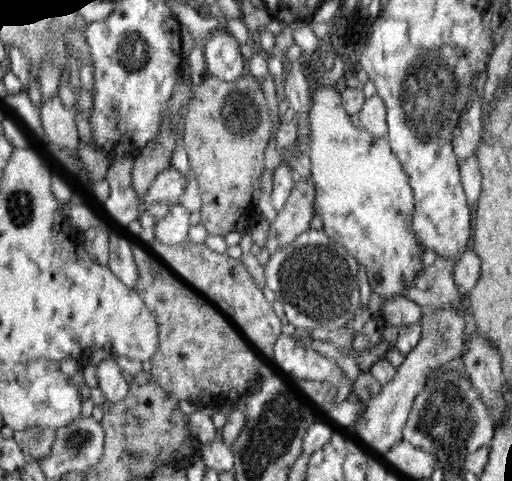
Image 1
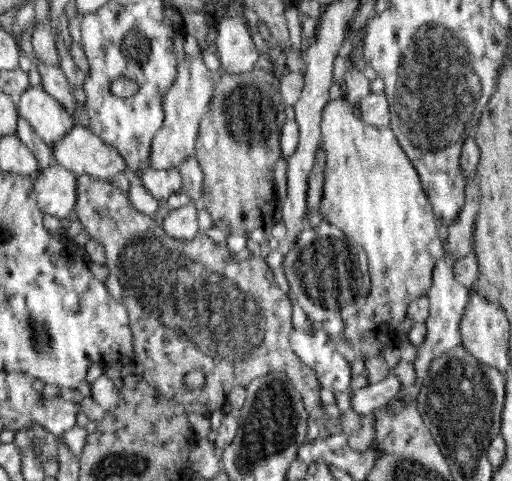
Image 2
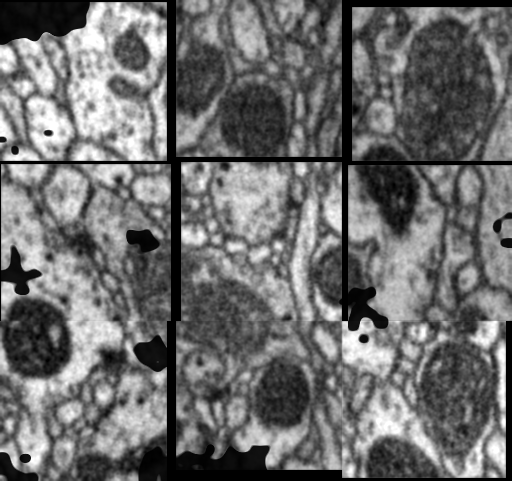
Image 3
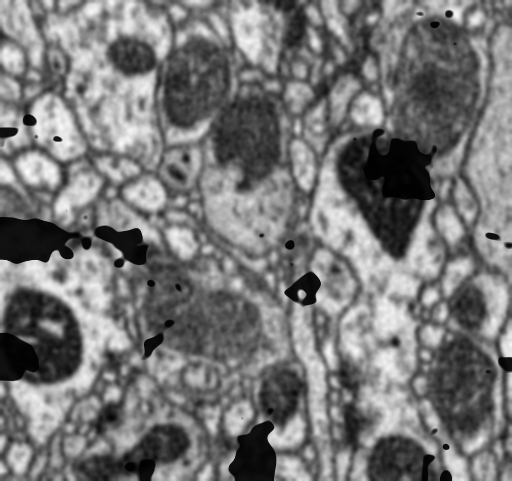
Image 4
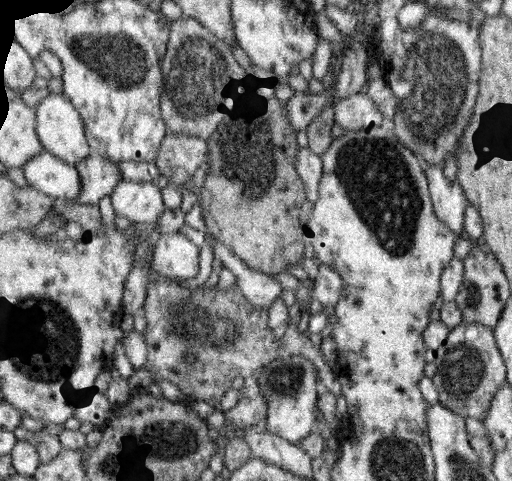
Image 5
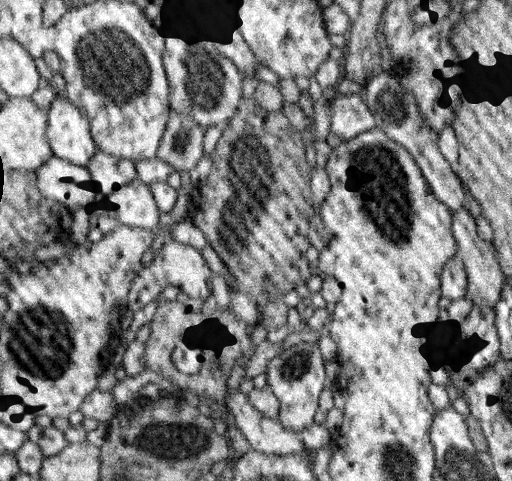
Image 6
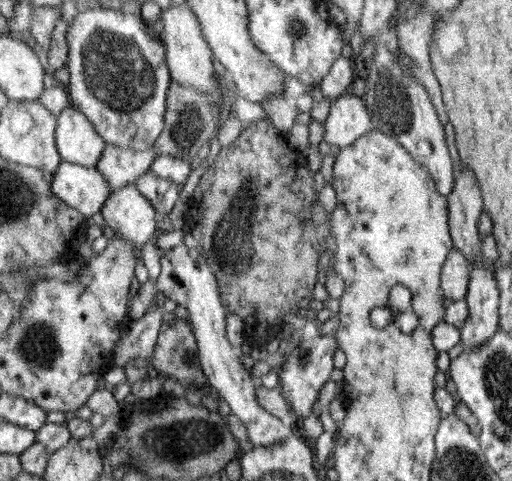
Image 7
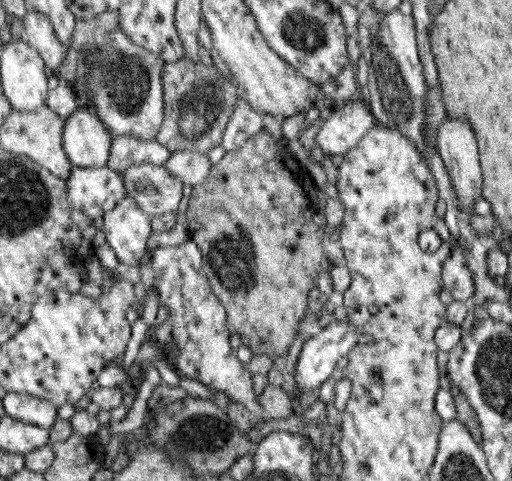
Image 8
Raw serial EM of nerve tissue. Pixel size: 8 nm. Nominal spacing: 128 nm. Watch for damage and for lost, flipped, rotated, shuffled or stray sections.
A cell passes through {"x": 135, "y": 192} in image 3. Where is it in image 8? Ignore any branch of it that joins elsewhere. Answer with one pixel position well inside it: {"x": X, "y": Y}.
{"x": 127, "y": 227}

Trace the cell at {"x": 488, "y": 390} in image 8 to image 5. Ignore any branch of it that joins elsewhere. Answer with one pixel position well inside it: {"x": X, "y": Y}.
{"x": 511, "y": 414}

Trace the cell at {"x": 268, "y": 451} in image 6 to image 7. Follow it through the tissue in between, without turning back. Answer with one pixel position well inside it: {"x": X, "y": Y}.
{"x": 186, "y": 276}

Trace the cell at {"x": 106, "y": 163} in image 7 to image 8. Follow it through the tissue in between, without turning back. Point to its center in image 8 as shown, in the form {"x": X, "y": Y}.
{"x": 127, "y": 150}

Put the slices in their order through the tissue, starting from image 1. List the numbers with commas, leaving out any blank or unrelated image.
1, 2, 3, 4, 5, 6, 7, 8

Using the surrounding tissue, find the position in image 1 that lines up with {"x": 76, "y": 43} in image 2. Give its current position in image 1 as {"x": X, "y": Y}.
{"x": 68, "y": 52}

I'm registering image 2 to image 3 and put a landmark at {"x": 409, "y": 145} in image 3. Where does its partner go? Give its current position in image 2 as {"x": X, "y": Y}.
{"x": 399, "y": 139}

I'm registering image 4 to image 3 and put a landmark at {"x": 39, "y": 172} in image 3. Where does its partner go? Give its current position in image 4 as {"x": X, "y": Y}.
{"x": 38, "y": 169}

